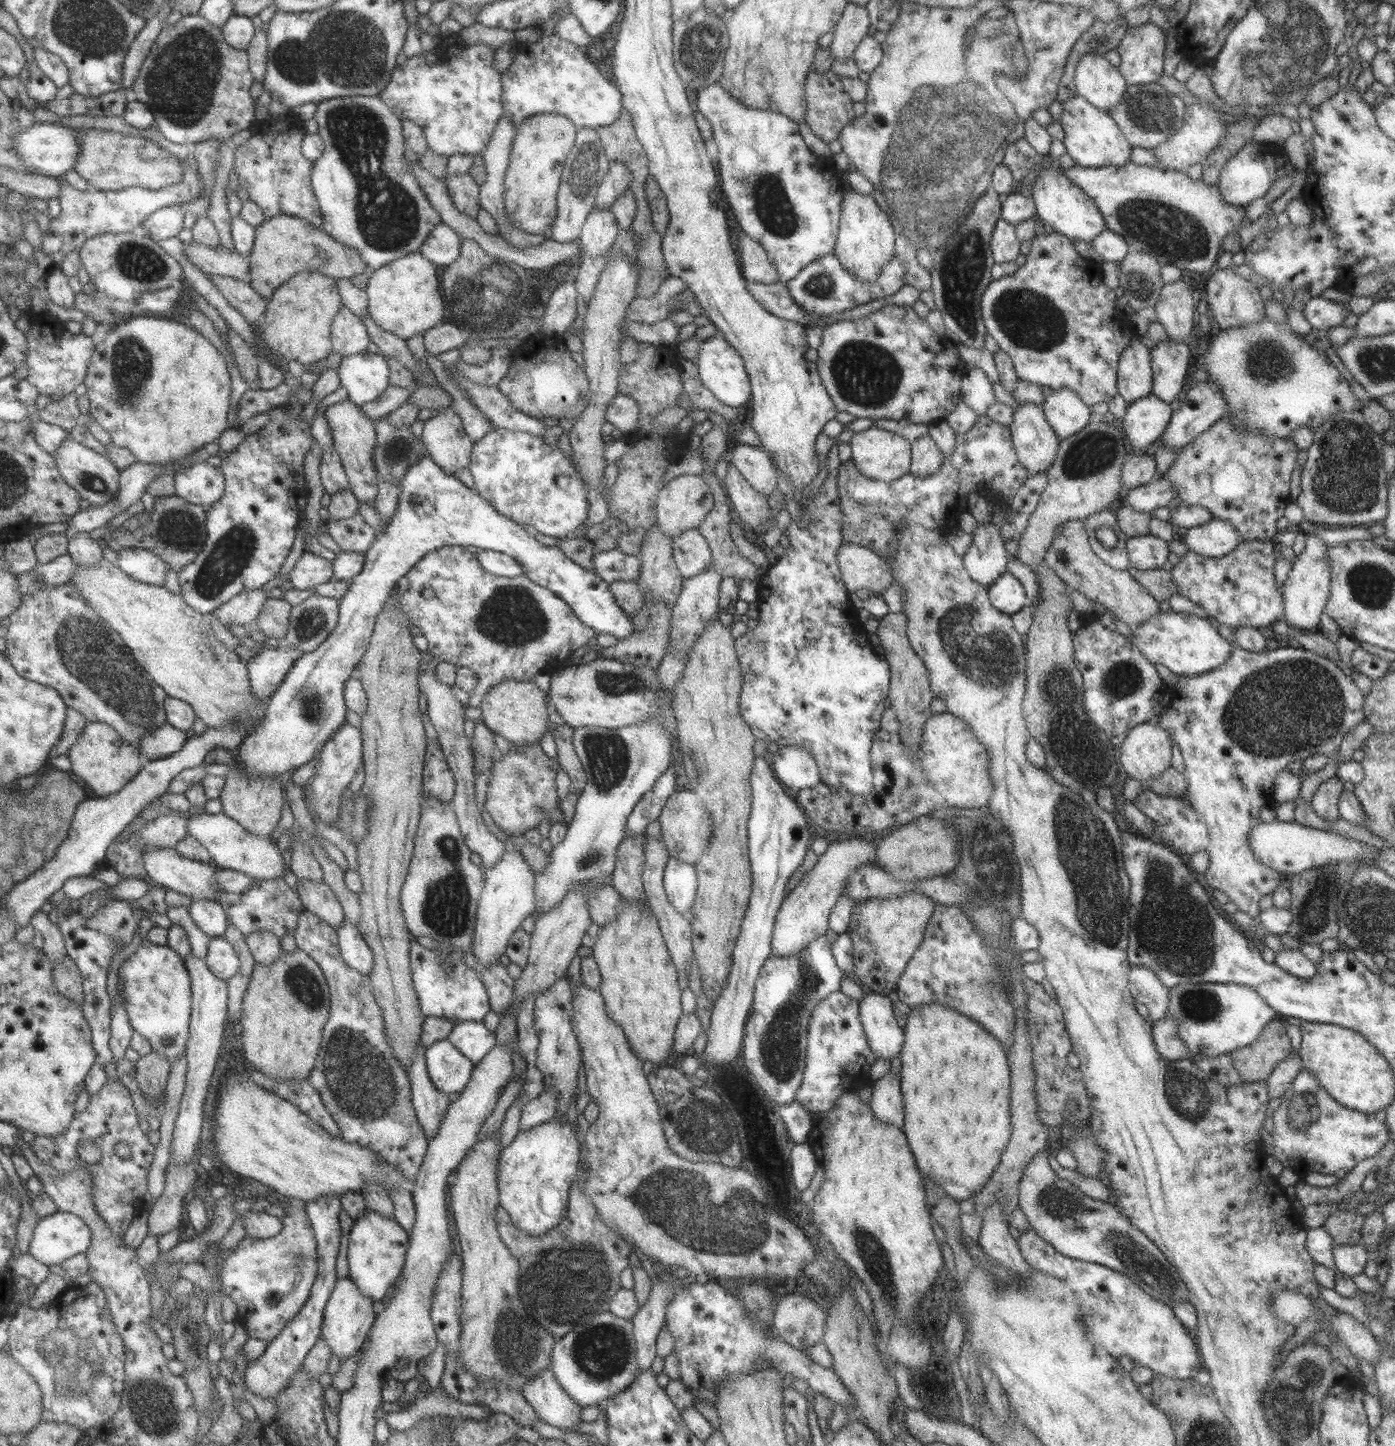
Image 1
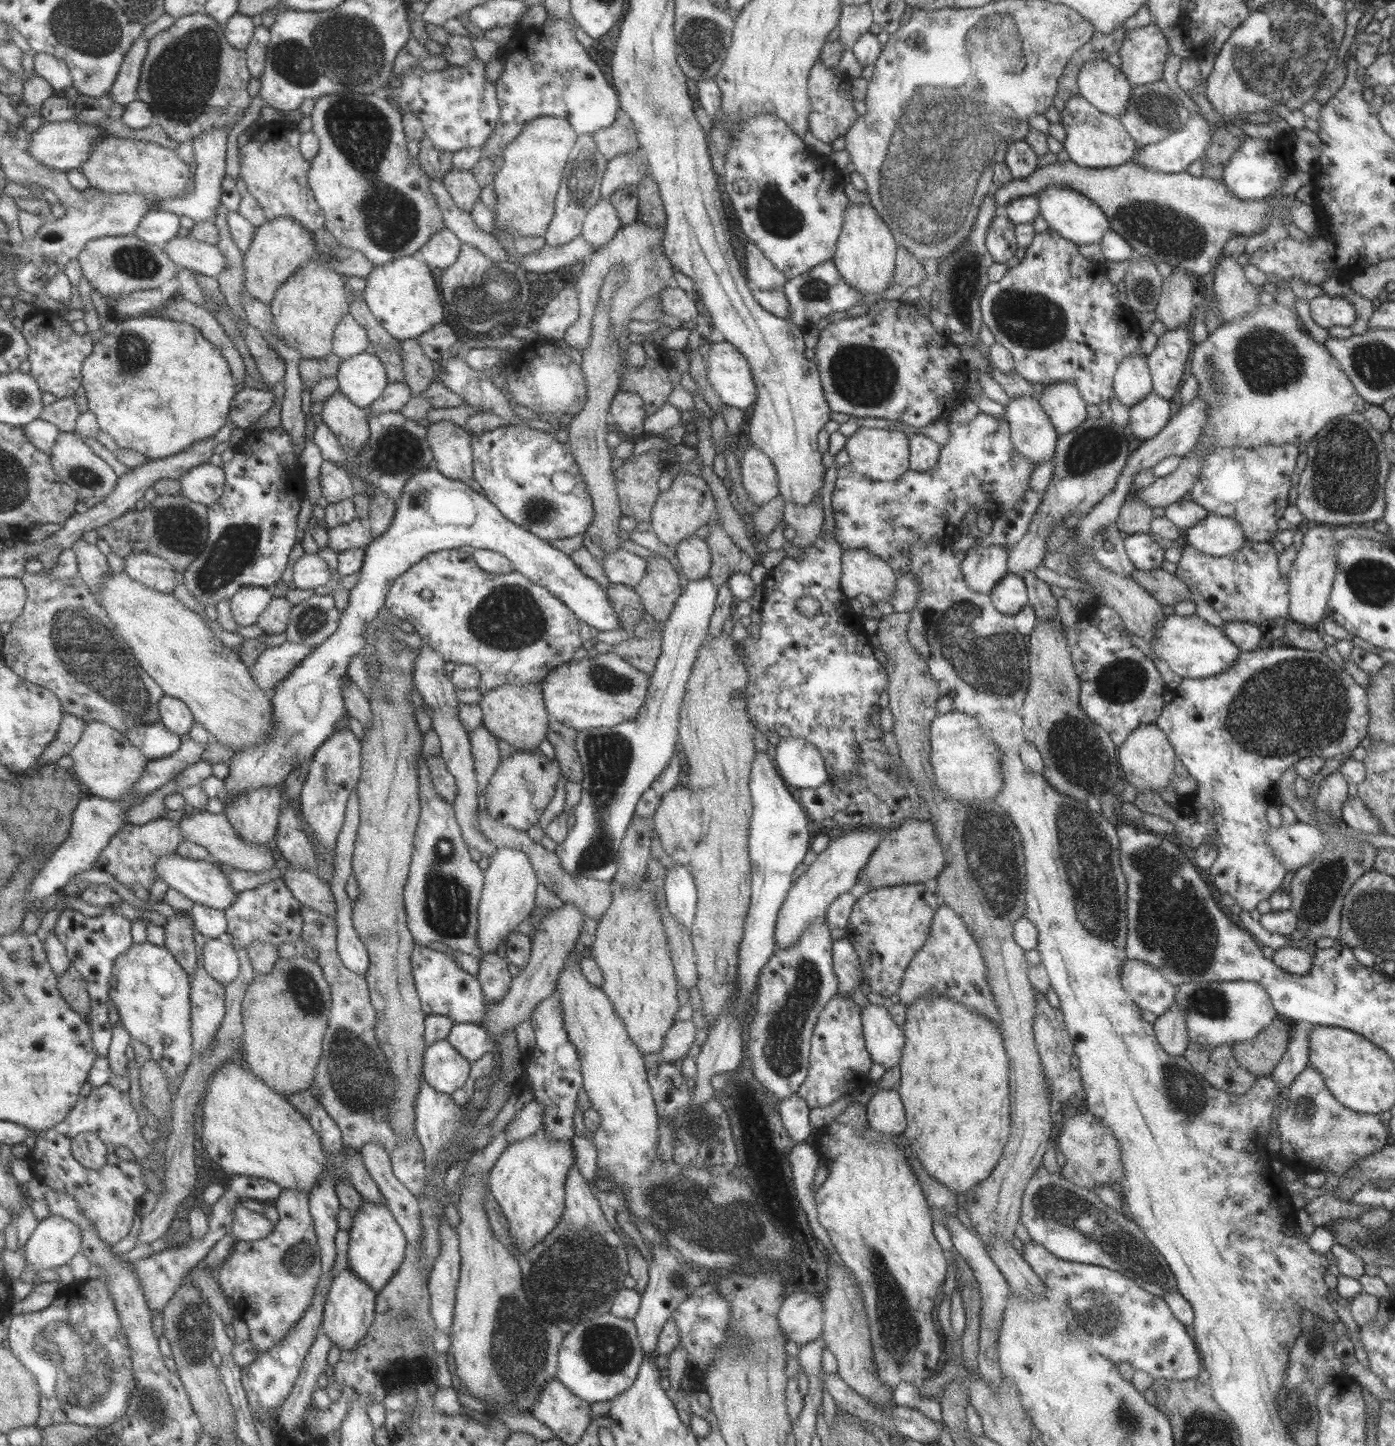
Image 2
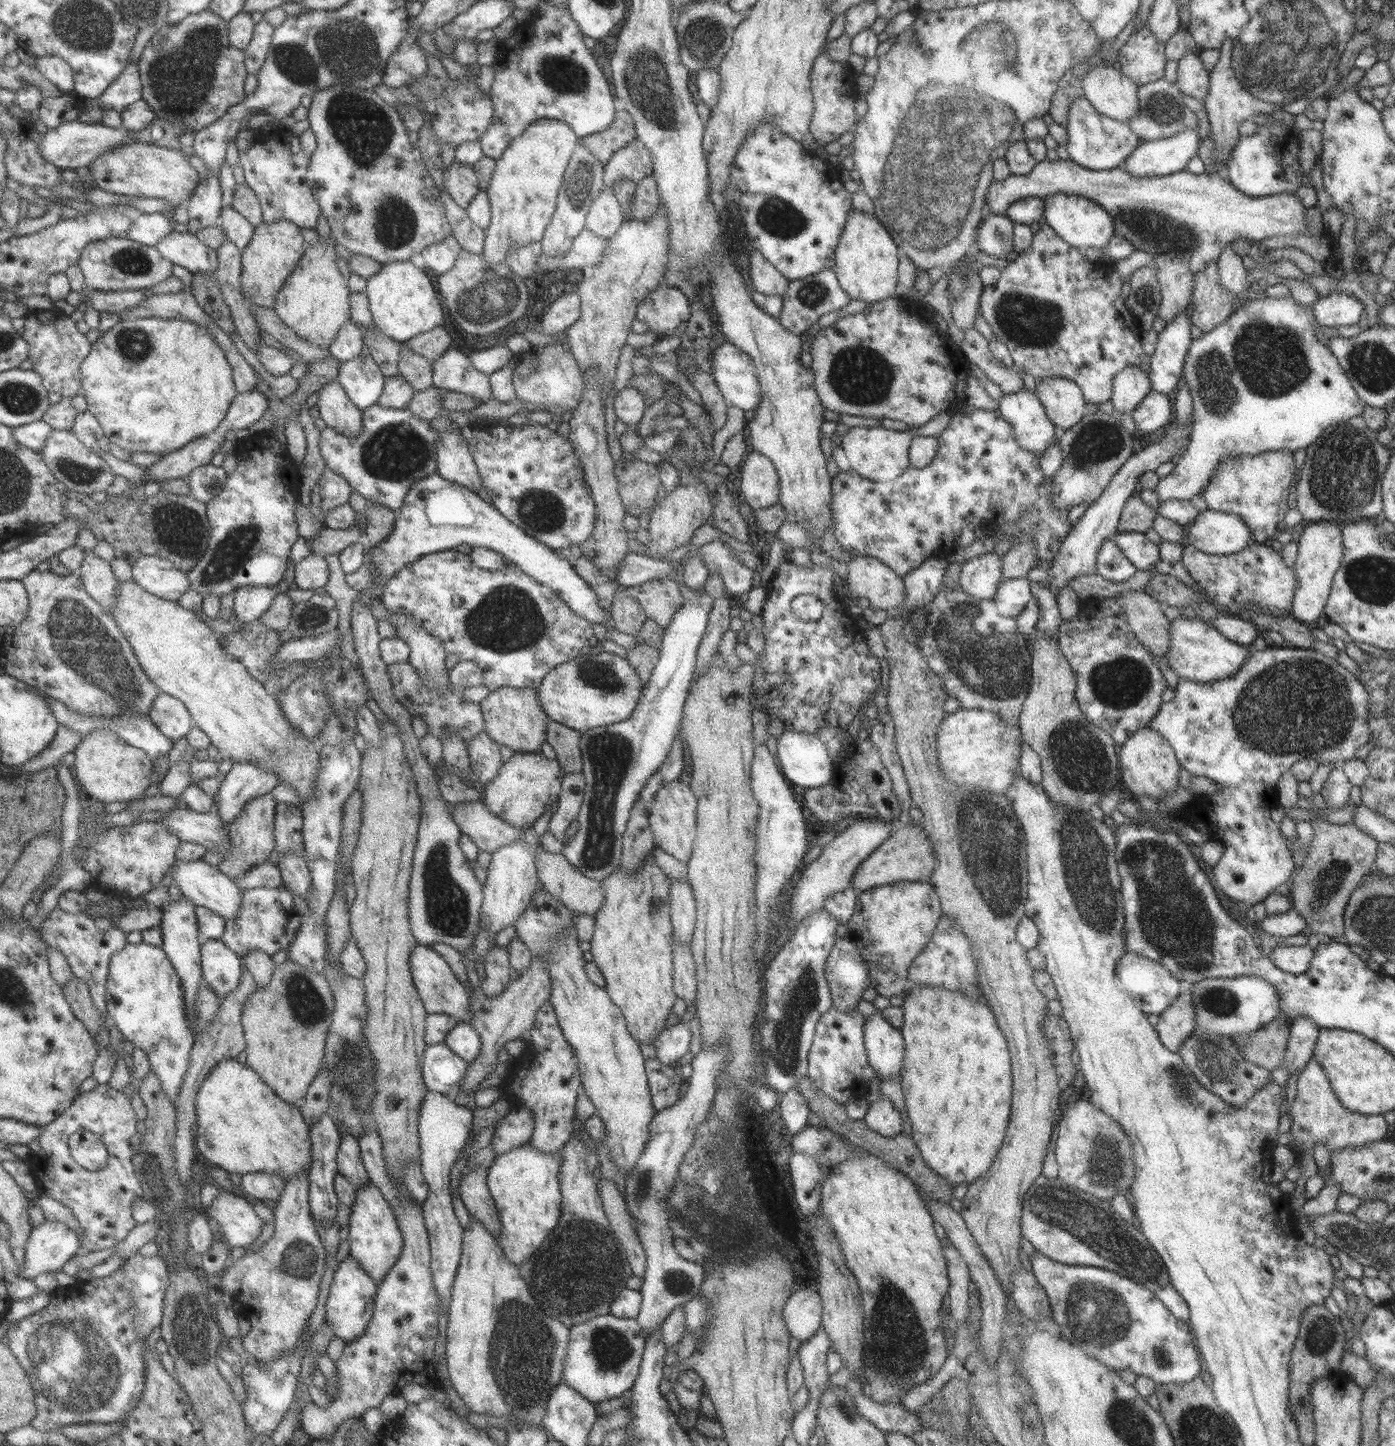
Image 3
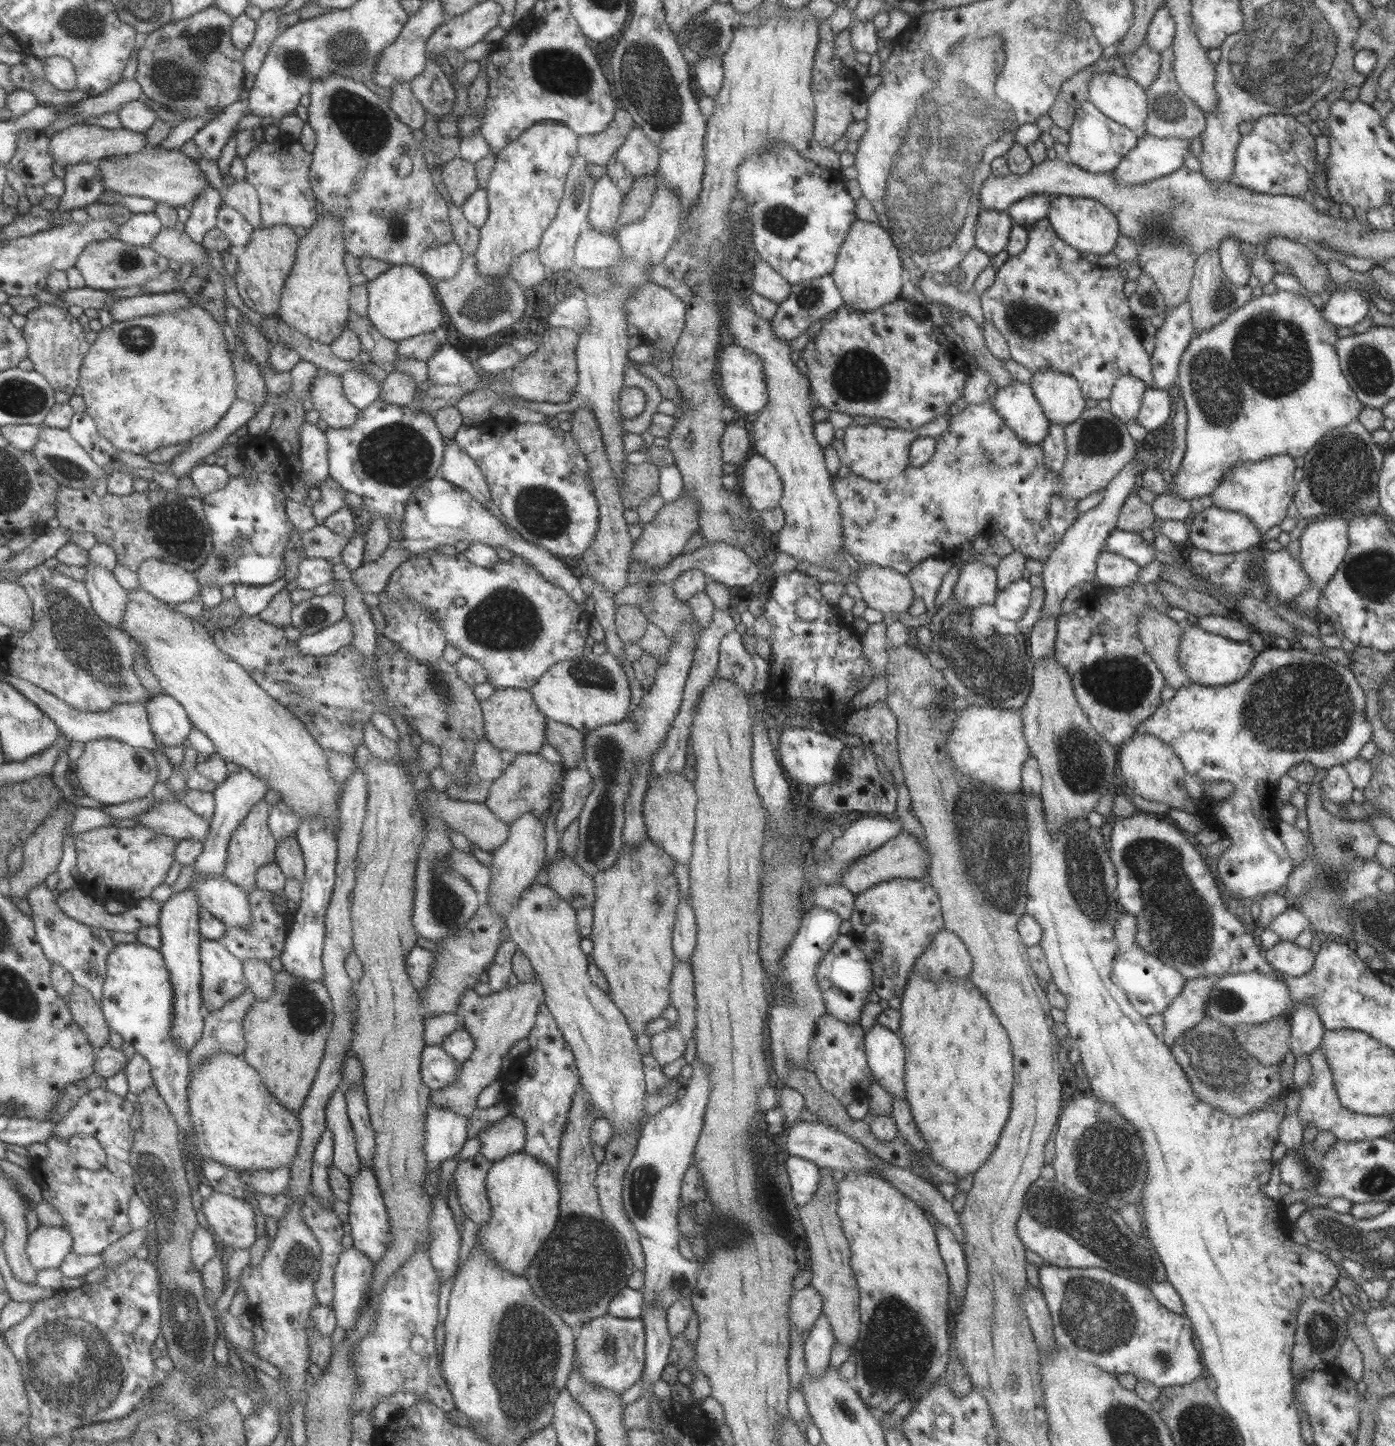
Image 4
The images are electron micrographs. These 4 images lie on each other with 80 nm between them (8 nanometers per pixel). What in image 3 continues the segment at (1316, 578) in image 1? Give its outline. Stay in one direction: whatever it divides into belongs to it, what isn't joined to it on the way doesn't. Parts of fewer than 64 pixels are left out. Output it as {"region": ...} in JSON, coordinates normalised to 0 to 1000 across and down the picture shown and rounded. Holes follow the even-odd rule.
{"region":[[[942,360],[937,362],[931,369],[930,382],[926,390],[930,405],[926,412],[925,426],[938,432],[948,430],[956,398],[960,393],[963,385],[962,362],[958,360]]]}

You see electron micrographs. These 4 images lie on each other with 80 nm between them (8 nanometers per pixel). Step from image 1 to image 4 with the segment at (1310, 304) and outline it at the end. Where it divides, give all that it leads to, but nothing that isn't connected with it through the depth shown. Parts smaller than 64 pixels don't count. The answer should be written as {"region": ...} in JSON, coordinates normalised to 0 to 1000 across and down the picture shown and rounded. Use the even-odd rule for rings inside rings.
{"region":[[[963,198],[955,201],[947,217],[958,225],[969,226],[980,217],[980,207],[974,200]]]}

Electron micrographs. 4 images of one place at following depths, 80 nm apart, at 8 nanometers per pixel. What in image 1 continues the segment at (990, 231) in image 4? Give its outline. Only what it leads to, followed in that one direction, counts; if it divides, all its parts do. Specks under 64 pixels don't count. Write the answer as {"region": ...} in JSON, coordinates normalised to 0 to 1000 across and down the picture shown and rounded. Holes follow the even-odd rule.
{"region":[[[718,151],[715,151],[709,167],[713,182],[718,183],[728,180],[730,176],[730,170],[731,166],[728,164],[726,155]]]}

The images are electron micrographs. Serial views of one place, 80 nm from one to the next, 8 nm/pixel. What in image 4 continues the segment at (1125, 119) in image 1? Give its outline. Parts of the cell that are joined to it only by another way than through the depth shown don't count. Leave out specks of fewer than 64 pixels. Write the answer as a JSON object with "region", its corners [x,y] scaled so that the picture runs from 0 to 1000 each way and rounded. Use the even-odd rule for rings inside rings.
{"region":[[[837,32],[830,39],[831,50],[827,57],[821,61],[822,70],[822,80],[821,82],[821,93],[831,96],[844,96],[854,98],[864,89],[865,78],[857,73],[857,71],[846,62],[840,49],[841,35]]]}

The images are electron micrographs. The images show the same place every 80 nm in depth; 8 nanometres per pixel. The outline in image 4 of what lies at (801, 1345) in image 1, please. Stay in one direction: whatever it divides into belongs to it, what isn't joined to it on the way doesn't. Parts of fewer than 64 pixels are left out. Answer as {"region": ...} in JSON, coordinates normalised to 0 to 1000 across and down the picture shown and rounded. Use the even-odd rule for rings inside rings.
{"region":[[[581,889],[568,893],[565,902],[565,913],[573,923],[580,920],[589,907],[590,898]]]}

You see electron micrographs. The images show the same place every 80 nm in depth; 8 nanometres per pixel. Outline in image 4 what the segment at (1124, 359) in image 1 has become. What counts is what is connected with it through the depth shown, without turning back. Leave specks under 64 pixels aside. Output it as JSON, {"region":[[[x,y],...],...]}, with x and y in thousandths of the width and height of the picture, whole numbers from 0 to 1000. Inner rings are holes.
{"region":[[[810,259],[803,260],[798,266],[796,278],[796,286],[799,287],[804,292],[814,292],[815,288],[819,270],[822,267],[818,263],[813,261]]]}

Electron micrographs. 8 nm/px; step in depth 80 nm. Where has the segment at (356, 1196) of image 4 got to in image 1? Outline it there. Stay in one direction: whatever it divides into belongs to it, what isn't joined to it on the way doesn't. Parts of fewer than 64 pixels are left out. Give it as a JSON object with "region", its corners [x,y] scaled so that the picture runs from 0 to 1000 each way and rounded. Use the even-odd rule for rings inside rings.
{"region":[[[262,836],[261,839],[254,844],[249,854],[248,866],[249,883],[267,900],[273,899],[288,880],[293,854],[280,842],[276,842],[276,841],[271,840],[270,838],[265,836]]]}

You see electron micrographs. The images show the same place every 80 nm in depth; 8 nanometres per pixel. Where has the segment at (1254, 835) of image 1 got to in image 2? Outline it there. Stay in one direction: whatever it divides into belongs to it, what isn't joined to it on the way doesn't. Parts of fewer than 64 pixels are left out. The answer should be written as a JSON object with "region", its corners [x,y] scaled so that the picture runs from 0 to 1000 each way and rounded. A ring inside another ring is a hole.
{"region":[[[929,568],[925,571],[913,572],[911,577],[908,577],[908,584],[910,584],[915,595],[925,604],[947,590],[951,581],[946,573]]]}

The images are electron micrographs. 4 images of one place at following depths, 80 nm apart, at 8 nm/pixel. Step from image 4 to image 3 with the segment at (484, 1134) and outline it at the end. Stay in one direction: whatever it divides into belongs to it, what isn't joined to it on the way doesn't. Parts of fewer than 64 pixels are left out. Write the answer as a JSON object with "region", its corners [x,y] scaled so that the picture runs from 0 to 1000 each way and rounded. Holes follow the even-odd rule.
{"region":[[[379,766],[366,767],[353,780],[351,791],[355,800],[376,791],[382,783],[382,771]]]}

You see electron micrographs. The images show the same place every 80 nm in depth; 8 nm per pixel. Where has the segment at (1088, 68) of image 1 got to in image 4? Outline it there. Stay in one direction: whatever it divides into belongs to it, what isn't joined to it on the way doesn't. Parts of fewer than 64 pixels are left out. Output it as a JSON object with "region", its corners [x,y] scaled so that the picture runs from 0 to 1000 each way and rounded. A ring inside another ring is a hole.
{"region":[[[798,49],[784,51],[779,59],[780,69],[788,77],[811,90],[815,95],[821,93],[819,86],[823,79],[822,62],[819,59]]]}

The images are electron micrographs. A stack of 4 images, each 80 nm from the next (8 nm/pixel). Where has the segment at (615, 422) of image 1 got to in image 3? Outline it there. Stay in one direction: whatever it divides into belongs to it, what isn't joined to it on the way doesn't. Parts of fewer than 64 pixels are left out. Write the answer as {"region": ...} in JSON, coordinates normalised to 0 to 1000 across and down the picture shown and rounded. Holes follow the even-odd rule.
{"region":[[[447,268],[440,275],[439,285],[442,288],[442,290],[447,292],[454,297],[459,291],[463,282],[462,274],[454,268]]]}

